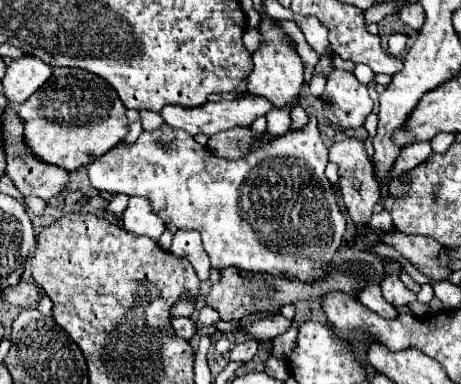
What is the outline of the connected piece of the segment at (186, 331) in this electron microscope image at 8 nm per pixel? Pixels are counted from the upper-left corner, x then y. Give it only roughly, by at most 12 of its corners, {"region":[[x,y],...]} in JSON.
{"region":[[172,318],[180,338],[190,340],[196,334],[192,318]]}

